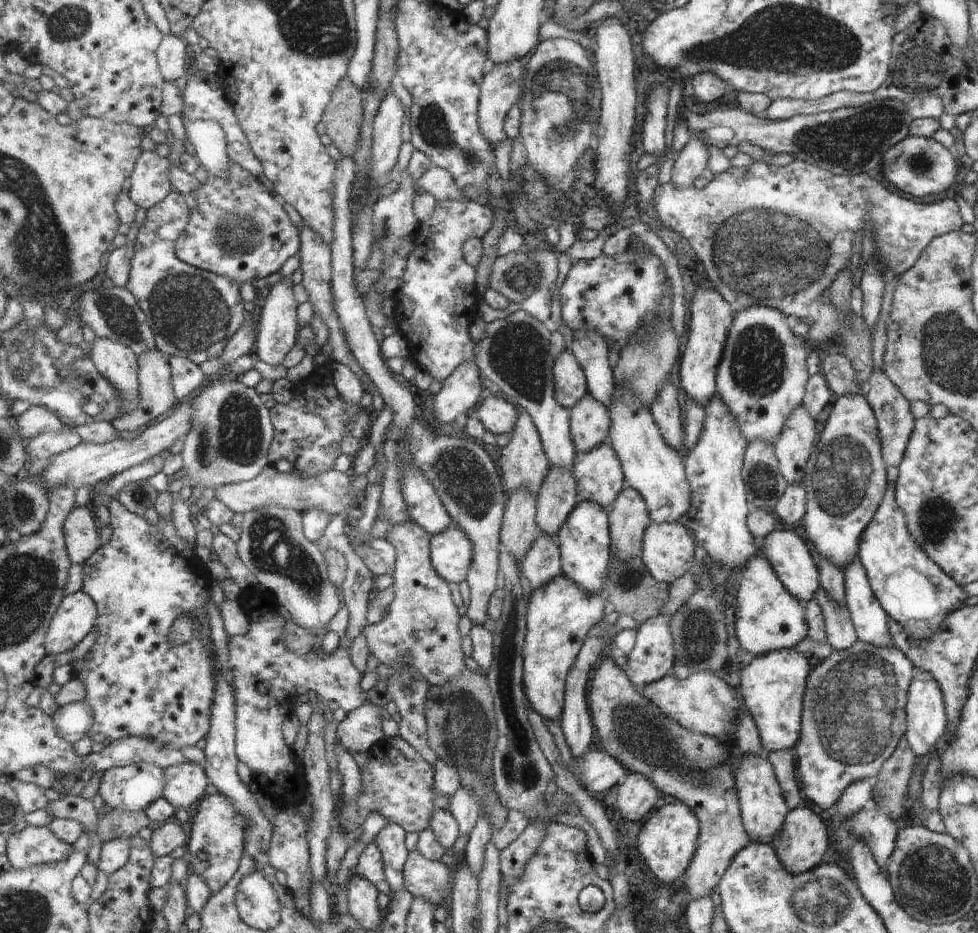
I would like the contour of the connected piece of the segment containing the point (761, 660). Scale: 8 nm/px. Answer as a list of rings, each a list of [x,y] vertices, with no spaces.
[[[792,648],[774,650],[755,656],[752,662],[744,664],[740,674],[740,686],[738,693],[745,702],[746,709],[756,723],[760,742],[765,754],[790,750],[798,742],[802,722],[802,704],[804,692],[806,692],[806,680],[810,676],[811,664],[802,653],[796,652]]]

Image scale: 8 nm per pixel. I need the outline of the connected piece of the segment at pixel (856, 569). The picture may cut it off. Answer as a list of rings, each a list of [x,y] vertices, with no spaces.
[[[858,558],[844,566],[843,579],[848,612],[851,615],[859,640],[875,646],[893,646],[892,637],[887,627],[888,615],[876,600],[868,582],[867,574]]]

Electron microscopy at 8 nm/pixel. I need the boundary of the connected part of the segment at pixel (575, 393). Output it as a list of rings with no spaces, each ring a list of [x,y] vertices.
[[[565,350],[557,358],[554,376],[557,378],[558,400],[566,408],[572,410],[589,395],[589,377],[574,352]]]

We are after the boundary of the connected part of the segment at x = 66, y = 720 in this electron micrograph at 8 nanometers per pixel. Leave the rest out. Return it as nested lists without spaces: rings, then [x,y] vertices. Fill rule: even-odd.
[[[81,699],[74,704],[59,707],[54,718],[57,720],[58,732],[72,744],[84,740],[96,724],[94,708]]]

